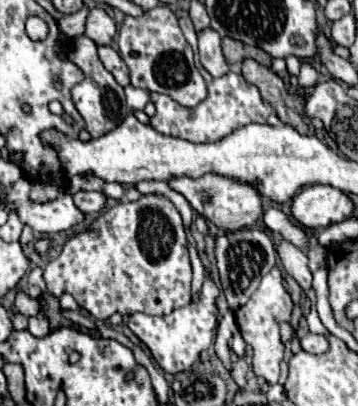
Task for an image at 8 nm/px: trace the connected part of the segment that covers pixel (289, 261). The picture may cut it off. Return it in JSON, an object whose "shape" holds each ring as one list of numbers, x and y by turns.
{"shape":[[281,240,281,244,277,246,277,254,281,258,283,268,297,280,297,284,303,290,311,288,311,270,307,264,307,254,299,248,295,248,291,242]]}

